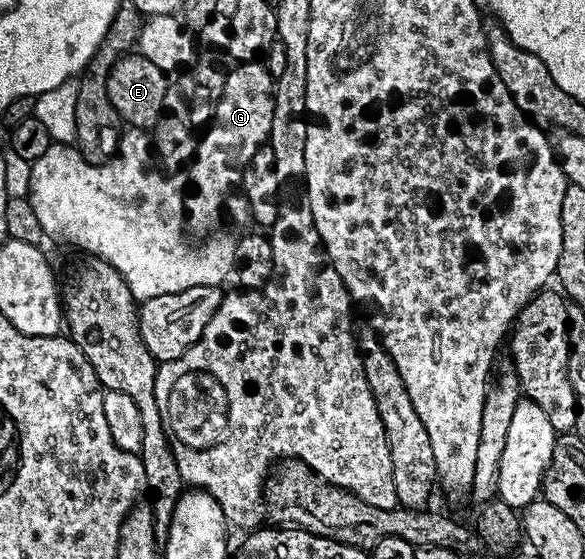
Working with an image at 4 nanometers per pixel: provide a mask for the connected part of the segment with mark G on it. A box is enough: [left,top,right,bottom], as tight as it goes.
[184,60,274,236]

